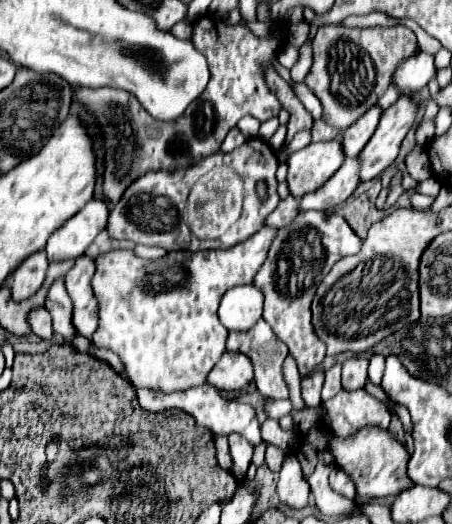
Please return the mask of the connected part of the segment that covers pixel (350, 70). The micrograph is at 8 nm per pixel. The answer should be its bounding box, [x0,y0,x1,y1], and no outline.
[305,25,417,131]

